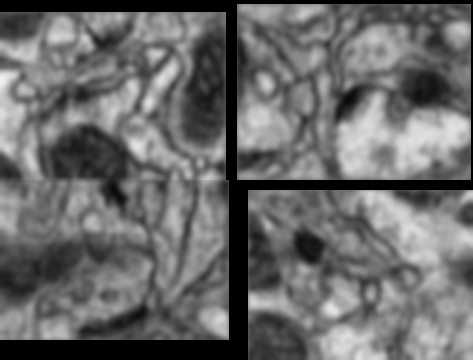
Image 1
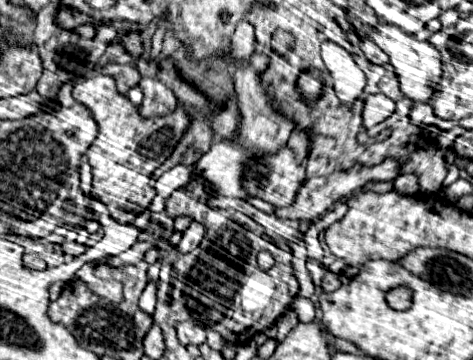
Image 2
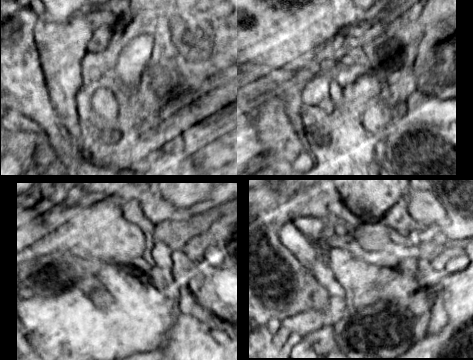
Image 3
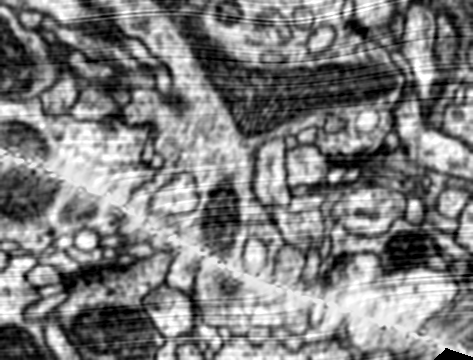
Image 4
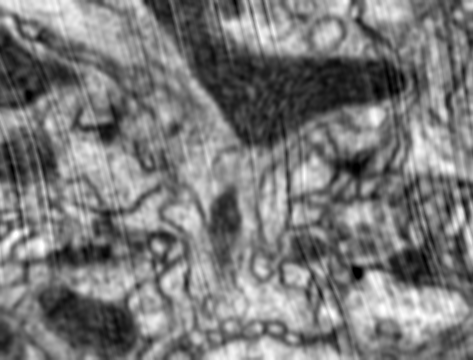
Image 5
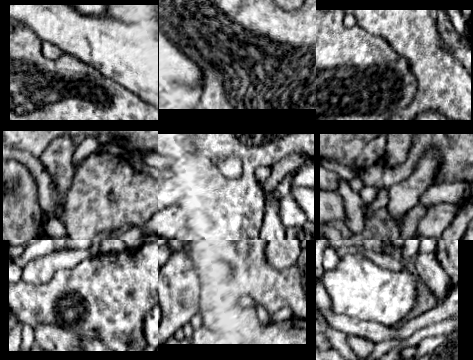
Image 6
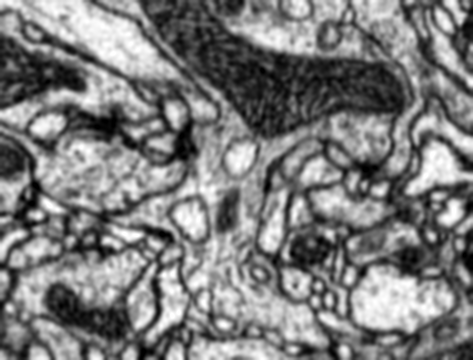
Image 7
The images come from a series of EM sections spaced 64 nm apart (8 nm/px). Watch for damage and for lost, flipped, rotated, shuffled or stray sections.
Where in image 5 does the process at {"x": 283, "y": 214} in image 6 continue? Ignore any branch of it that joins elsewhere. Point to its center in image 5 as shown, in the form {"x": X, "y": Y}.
{"x": 301, "y": 216}

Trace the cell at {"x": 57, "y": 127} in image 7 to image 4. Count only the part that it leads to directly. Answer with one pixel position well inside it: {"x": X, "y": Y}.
{"x": 55, "y": 103}

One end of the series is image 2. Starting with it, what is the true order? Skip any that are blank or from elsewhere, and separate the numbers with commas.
2, 3, 1, 4, 5, 7, 6

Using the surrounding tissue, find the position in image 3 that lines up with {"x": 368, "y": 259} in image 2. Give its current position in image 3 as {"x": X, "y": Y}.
{"x": 113, "y": 262}

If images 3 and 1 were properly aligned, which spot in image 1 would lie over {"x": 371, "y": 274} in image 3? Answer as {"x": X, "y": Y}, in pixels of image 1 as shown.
{"x": 104, "y": 104}

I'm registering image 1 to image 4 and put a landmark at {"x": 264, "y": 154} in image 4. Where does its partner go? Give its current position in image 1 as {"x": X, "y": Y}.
{"x": 17, "y": 321}

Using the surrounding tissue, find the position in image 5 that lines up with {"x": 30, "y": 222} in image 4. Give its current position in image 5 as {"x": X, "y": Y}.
{"x": 30, "y": 194}

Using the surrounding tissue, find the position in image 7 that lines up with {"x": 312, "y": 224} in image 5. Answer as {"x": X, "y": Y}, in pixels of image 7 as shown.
{"x": 316, "y": 222}

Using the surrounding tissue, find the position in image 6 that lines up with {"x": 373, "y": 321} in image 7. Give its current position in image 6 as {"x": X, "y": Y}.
{"x": 350, "y": 310}

